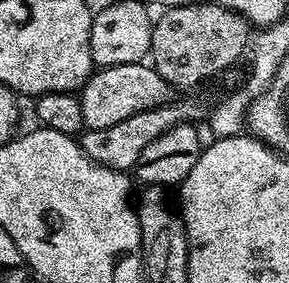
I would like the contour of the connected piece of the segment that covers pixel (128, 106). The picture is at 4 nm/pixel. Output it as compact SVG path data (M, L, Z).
M134 61L96 68L90 79L84 83L78 99L86 128L104 129L113 127L113 123L129 119L129 115L137 111L149 111L153 107L171 104L173 90L171 84L161 79L161 75L157 75L157 71L150 64Z

